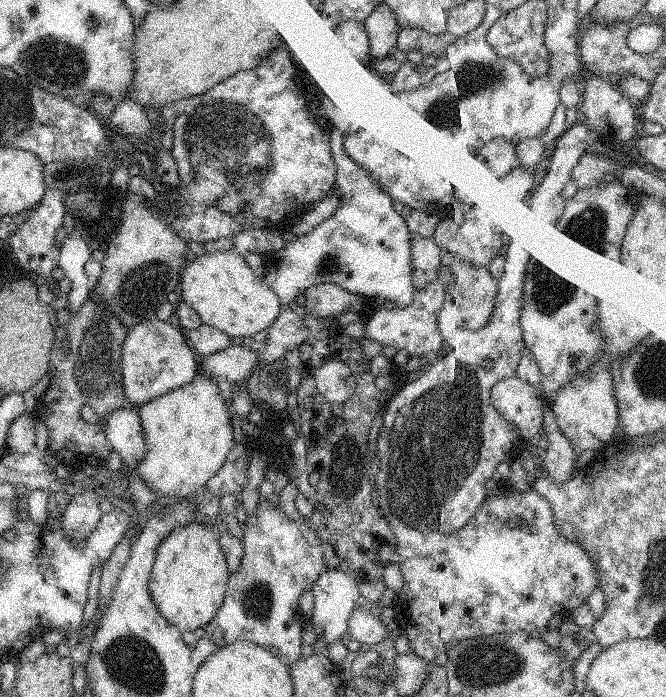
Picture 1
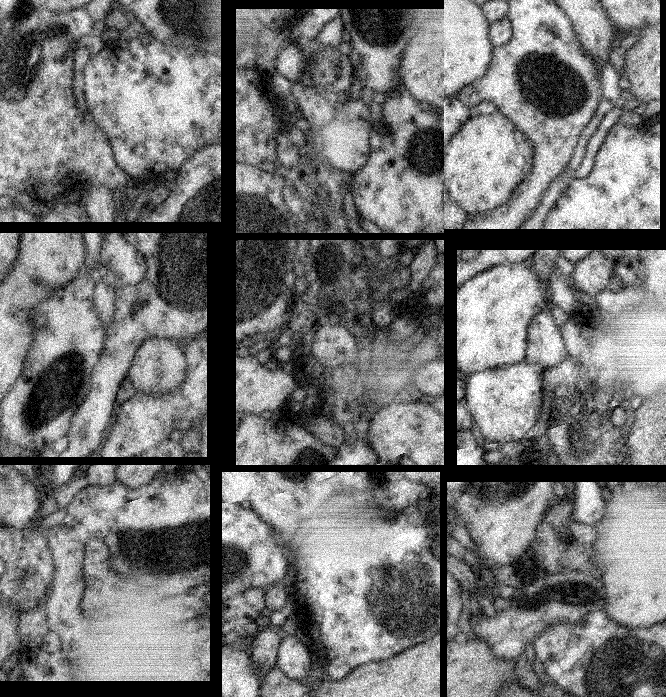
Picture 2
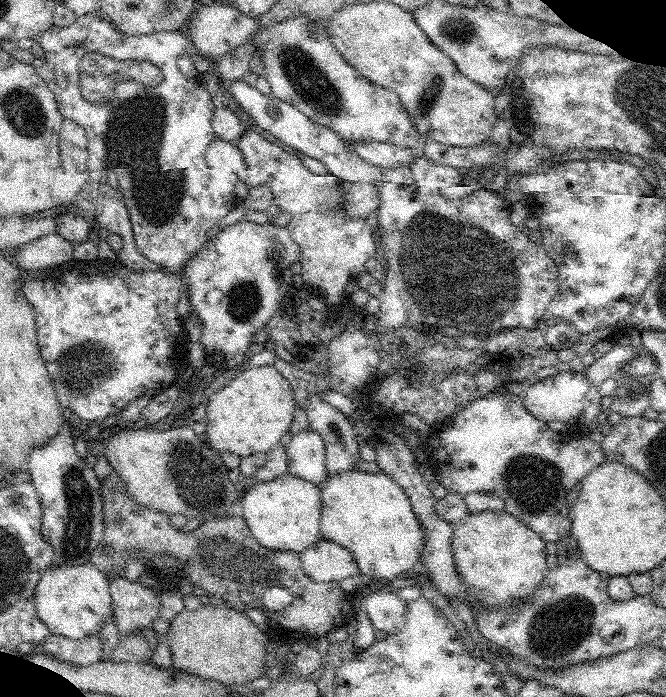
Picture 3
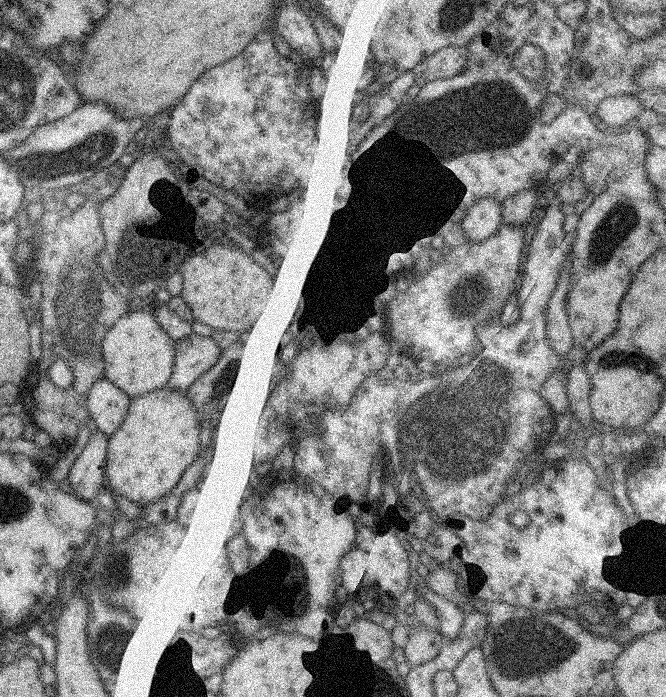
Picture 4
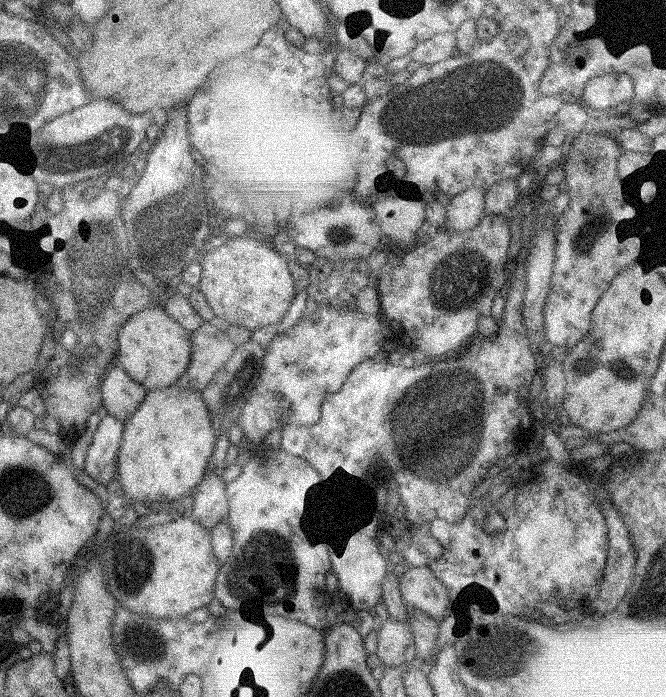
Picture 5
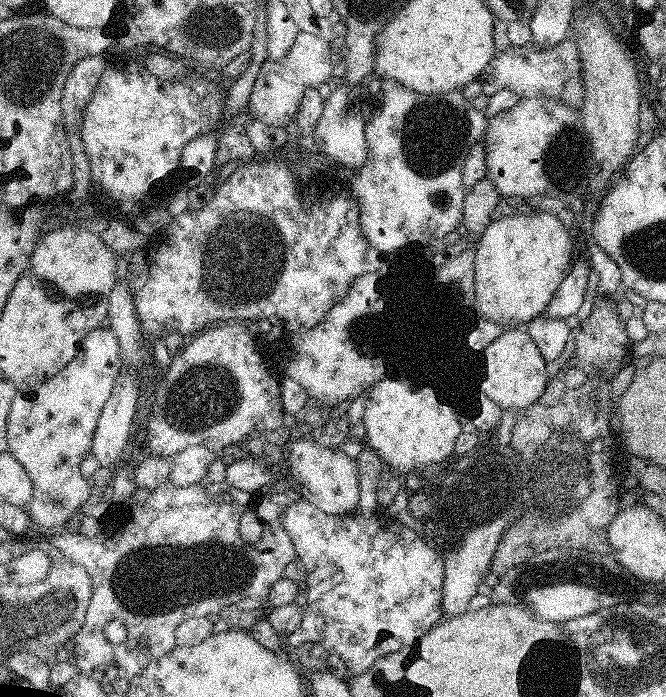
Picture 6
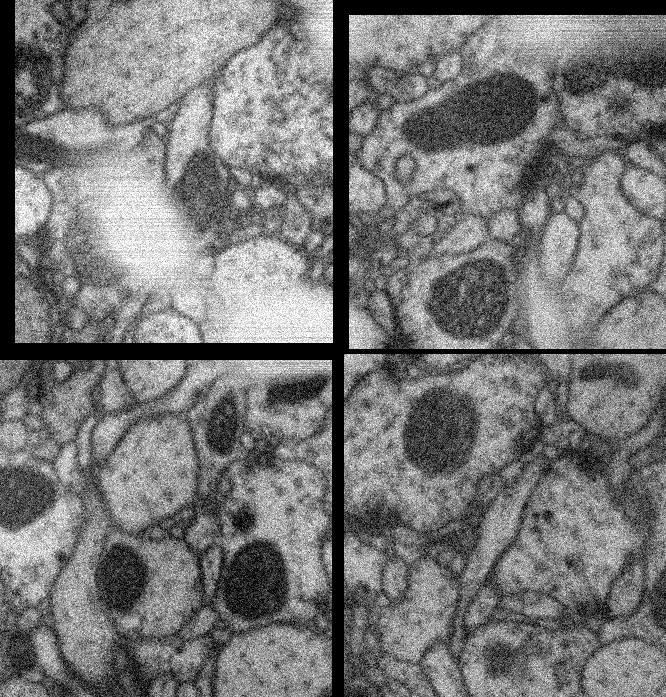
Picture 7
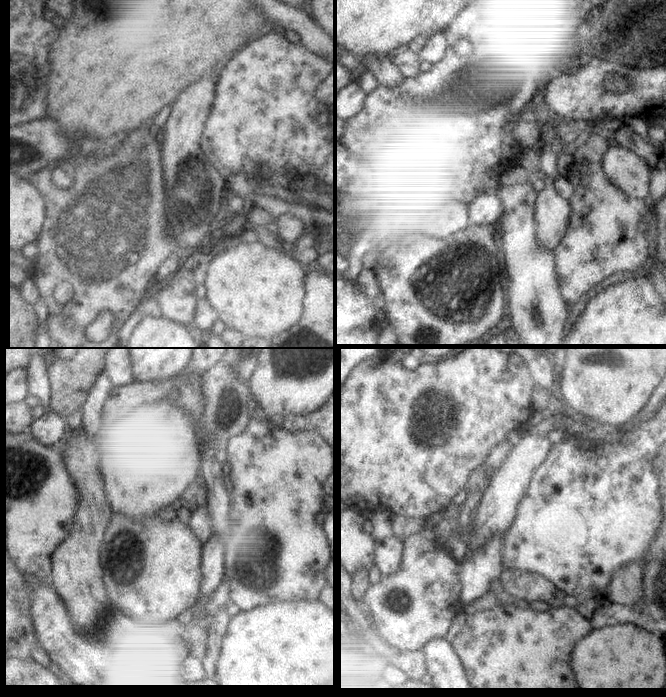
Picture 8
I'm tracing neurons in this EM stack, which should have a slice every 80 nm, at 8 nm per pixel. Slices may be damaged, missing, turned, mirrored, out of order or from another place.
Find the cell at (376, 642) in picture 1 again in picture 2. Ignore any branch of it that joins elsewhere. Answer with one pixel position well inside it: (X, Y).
(321, 112)

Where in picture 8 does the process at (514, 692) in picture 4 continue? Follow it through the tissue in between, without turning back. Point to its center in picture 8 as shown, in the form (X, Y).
(509, 650)

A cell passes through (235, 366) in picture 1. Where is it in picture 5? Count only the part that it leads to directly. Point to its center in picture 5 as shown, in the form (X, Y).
(210, 349)

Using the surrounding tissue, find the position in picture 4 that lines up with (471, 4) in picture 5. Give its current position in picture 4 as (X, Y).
(478, 20)

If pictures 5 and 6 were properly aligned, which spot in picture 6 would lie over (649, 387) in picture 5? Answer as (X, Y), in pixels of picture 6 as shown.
(25, 269)

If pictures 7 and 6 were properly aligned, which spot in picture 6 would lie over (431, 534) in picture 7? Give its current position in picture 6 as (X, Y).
(270, 158)

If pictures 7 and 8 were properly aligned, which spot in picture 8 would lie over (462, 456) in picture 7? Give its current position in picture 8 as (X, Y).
(459, 441)

